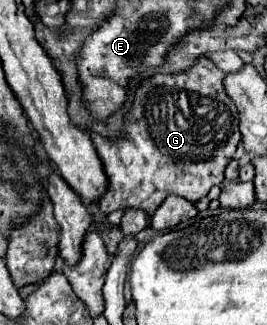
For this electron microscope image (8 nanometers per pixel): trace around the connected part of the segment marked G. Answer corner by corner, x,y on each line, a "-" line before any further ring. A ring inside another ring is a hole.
198,58
180,74
156,74
134,90
134,102
122,126
128,138
112,140
90,130
108,178
108,190
98,202
104,216
126,206
142,208
152,216
166,196
176,194
196,202
224,180
224,168
236,152
240,130
238,110
226,96
222,78
224,72
208,58

